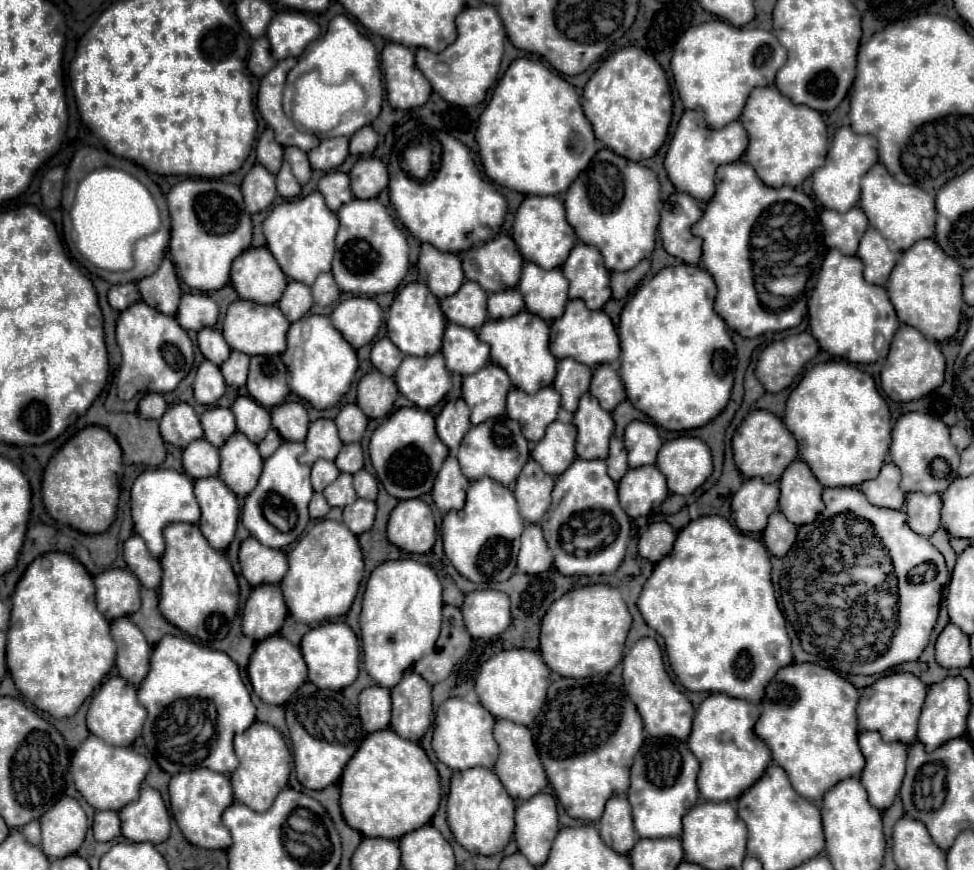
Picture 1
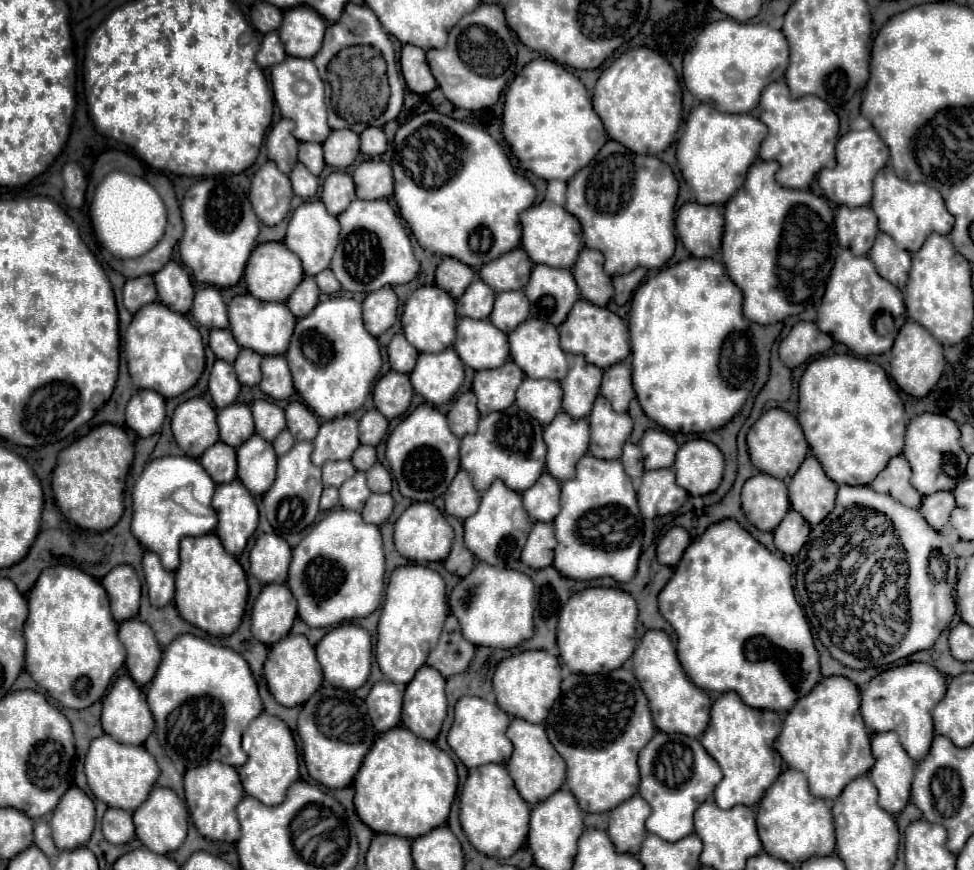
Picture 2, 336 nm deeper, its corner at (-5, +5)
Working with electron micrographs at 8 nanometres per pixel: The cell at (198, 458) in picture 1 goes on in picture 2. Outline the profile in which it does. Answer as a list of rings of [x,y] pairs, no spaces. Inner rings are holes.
[[[215,442],[215,446],[207,448],[199,458],[201,466],[211,474],[211,478],[219,482],[231,482],[237,478],[235,474],[235,448],[225,442]]]

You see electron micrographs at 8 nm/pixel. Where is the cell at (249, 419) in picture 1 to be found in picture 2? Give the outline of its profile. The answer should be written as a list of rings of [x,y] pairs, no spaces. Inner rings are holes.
[[[255,400],[251,404],[251,412],[255,418],[255,432],[267,442],[273,442],[275,436],[285,428],[283,410],[267,400]]]

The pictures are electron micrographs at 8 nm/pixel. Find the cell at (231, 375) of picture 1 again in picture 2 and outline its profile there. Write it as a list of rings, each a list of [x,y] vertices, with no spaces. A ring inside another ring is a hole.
[[[241,348],[237,360],[233,362],[233,368],[235,368],[241,384],[255,386],[255,384],[259,384],[259,378],[263,376],[261,374],[261,354],[255,354],[253,350]]]

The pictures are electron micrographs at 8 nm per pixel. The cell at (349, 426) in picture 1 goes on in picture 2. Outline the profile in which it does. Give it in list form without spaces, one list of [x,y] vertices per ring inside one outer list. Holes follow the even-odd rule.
[[[375,408],[373,410],[367,410],[361,420],[359,420],[359,440],[361,444],[371,444],[371,446],[377,446],[383,436],[387,432],[387,418],[377,412]]]

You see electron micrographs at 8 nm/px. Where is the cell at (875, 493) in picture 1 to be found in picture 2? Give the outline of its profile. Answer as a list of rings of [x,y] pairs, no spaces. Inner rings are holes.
[[[895,456],[887,462],[885,470],[871,482],[871,488],[875,492],[893,496],[897,502],[909,508],[919,508],[923,496],[911,486],[909,478],[911,478],[911,468],[907,466],[907,460],[903,456]]]

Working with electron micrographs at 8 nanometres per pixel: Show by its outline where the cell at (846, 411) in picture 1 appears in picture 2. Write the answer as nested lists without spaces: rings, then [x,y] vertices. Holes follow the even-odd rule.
[[[831,348],[827,356],[813,360],[799,380],[799,424],[805,432],[807,444],[813,454],[819,458],[825,474],[837,484],[871,484],[875,476],[883,470],[889,458],[899,456],[903,450],[905,438],[905,410],[899,394],[895,392],[891,380],[887,378],[885,370],[866,358],[859,358],[852,354],[831,355]]]

